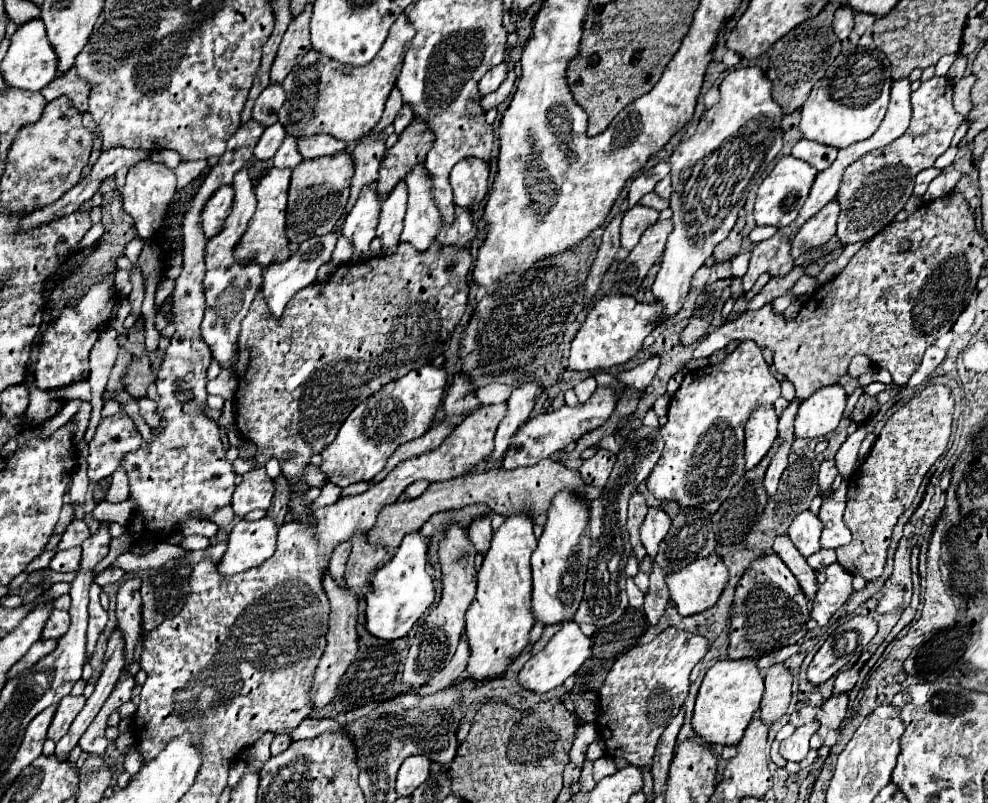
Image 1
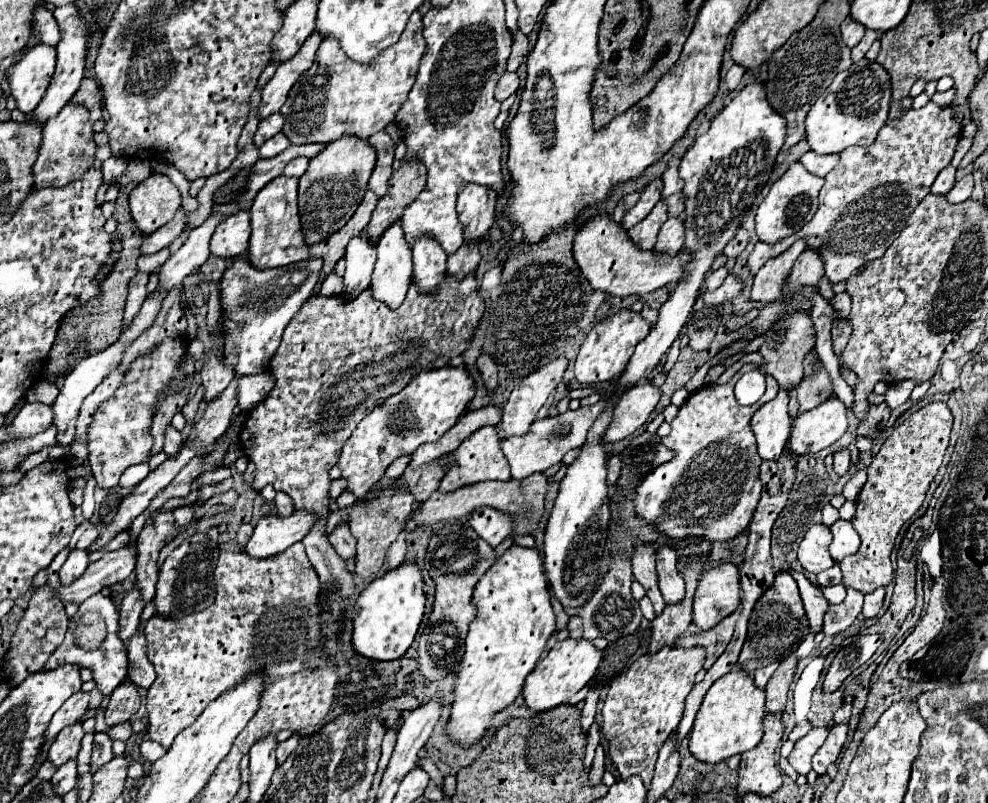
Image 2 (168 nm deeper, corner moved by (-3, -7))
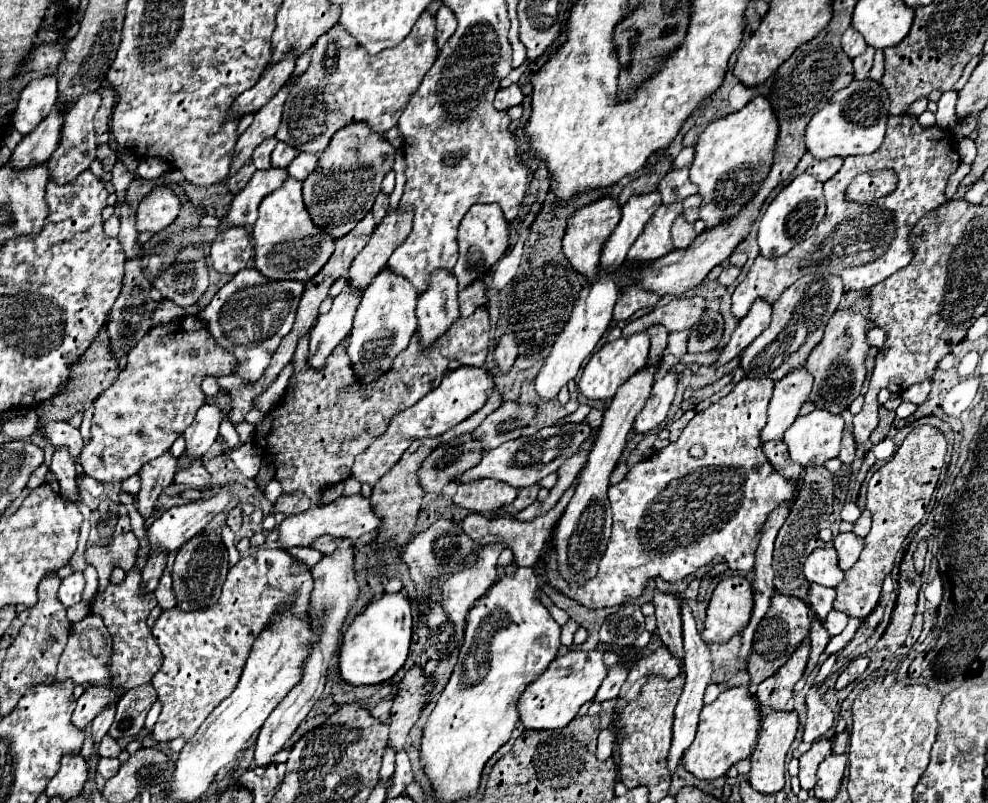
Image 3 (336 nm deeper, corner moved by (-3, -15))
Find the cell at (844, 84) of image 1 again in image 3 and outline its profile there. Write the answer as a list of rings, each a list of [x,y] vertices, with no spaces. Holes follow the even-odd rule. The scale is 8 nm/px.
[[[863,79],[863,81],[851,81],[849,87],[837,91],[829,101],[827,105],[813,115],[813,119],[809,121],[807,129],[805,129],[805,143],[807,143],[807,149],[809,153],[815,157],[815,159],[829,159],[833,155],[837,157],[849,157],[849,155],[869,155],[873,151],[879,149],[879,145],[883,143],[883,137],[885,137],[885,123],[887,123],[887,117],[889,117],[889,95],[885,91],[885,87],[877,81],[871,81],[871,79]]]

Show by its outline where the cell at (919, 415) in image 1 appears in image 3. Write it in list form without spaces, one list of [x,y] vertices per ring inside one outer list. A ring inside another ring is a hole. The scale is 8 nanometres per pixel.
[[[921,425],[915,427],[901,443],[901,447],[897,447],[895,455],[879,471],[873,473],[867,487],[867,509],[873,515],[873,527],[865,537],[865,547],[859,561],[849,571],[845,571],[845,581],[837,587],[833,609],[845,613],[847,617],[857,617],[859,621],[873,613],[879,603],[883,579],[887,573],[891,573],[901,543],[925,515],[925,509],[939,481],[945,451],[947,443],[943,433],[929,425]]]

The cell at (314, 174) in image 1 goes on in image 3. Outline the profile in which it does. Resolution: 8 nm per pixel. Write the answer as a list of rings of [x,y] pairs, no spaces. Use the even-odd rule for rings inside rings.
[[[351,123],[337,131],[319,157],[315,171],[303,181],[303,199],[317,227],[331,237],[347,235],[371,211],[385,175],[393,169],[395,151],[383,135],[373,135],[365,123]]]

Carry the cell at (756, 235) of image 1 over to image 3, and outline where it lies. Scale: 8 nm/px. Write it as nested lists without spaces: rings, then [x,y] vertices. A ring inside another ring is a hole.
[[[911,115],[889,117],[883,145],[871,155],[847,157],[839,173],[825,183],[827,213],[821,219],[815,235],[793,247],[787,255],[781,255],[777,259],[759,255],[755,259],[747,277],[733,291],[733,317],[743,319],[755,299],[763,299],[773,305],[773,301],[777,301],[787,287],[791,287],[799,277],[807,273],[839,275],[845,289],[855,291],[869,289],[895,271],[907,267],[913,259],[909,243],[913,227],[921,217],[925,217],[925,213],[935,213],[947,201],[945,183],[957,167],[959,155],[955,153],[955,137],[951,135],[951,131],[939,127],[923,129]],[[887,167],[895,169],[899,177],[899,185],[893,195],[867,205],[845,201],[845,189],[857,173]]]

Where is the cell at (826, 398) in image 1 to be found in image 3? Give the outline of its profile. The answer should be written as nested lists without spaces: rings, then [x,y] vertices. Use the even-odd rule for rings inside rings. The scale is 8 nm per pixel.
[[[815,409],[809,415],[799,415],[785,431],[789,455],[803,467],[817,467],[839,455],[845,421],[827,409]]]

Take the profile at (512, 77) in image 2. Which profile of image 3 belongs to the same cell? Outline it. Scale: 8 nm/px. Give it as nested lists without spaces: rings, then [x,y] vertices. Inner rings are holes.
[[[511,85],[507,89],[499,89],[497,91],[497,97],[495,97],[495,107],[499,111],[507,111],[515,105],[521,105],[523,101],[523,91],[517,87],[517,85]]]

